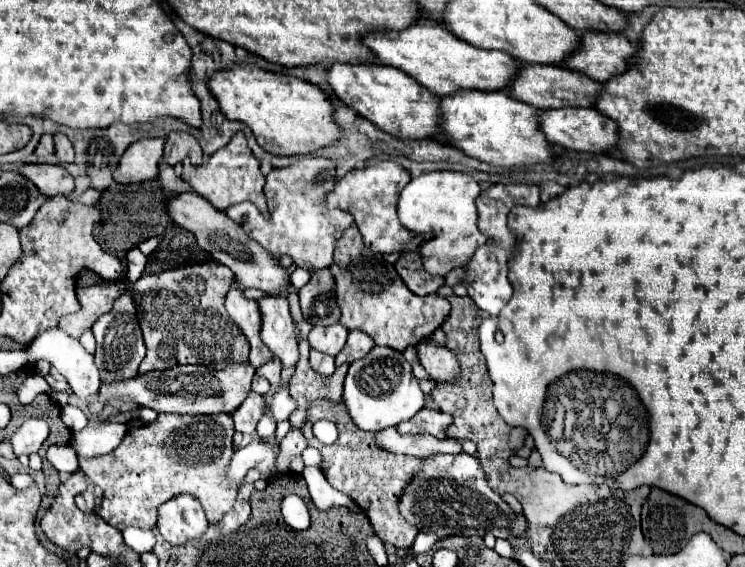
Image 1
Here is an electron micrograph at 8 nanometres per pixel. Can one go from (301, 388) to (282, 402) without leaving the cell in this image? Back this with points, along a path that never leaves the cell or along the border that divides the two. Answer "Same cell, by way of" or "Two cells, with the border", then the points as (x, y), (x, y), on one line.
Two cells, with the border (289, 420), (291, 418), (291, 415), (295, 413), (295, 411), (298, 409), (298, 403), (296, 402), (296, 399), (291, 395), (290, 383)

